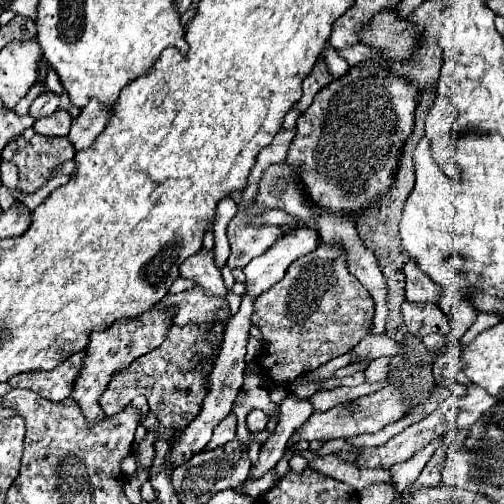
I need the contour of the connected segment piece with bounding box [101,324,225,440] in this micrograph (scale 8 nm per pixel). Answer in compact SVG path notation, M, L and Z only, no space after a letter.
M187 324L181 328L171 326L159 348L133 360L133 364L129 364L113 378L113 384L109 384L101 398L103 410L107 414L117 414L125 410L135 396L143 394L161 424L161 440L171 440L173 428L185 428L197 416L197 412L201 412L201 404L207 392L205 376L201 376L193 364L197 364L201 356L209 360L209 356L215 356L219 352L219 346L213 346L207 340L209 332L215 334L215 338L221 342L225 324Z

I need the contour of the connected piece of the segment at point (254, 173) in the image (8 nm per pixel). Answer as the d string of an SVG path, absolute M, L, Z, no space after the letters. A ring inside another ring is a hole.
M281 130L275 138L273 138L273 144L265 146L259 156L257 156L257 162L251 170L251 176L249 176L249 186L247 190L243 192L243 198L251 198L257 190L257 180L261 180L261 174L263 170L269 166L269 164L275 164L275 162L285 162L285 156L287 156L287 150L289 150L289 144L293 142L293 136L295 136L295 130Z

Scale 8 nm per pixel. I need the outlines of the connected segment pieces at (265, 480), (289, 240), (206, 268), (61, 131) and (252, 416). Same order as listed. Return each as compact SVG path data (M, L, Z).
M269 470L261 480L253 480L253 482L241 484L237 490L243 492L243 494L246 494L247 496L251 496L251 498L259 498L259 496L261 496L263 492L267 492L275 482L277 482L275 470Z
M297 228L291 234L277 240L273 248L253 258L247 264L247 268L243 268L247 276L247 292L243 296L255 298L257 294L277 284L285 276L289 264L315 250L317 244L319 244L317 232L311 228Z
M199 250L195 256L181 264L181 276L193 280L197 286L205 288L205 292L213 296L227 296L225 282L221 278L219 268L213 262L213 252Z
M59 108L47 118L35 120L33 124L33 130L43 136L67 136L69 128L71 128L71 116L63 108Z
M251 410L247 416L247 426L251 432L259 432L265 428L267 420L269 420L269 416L263 410Z

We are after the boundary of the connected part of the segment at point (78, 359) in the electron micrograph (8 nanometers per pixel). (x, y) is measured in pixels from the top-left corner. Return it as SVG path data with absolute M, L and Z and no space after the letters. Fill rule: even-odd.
M77 352L73 358L65 360L51 372L25 372L9 378L11 388L27 388L43 398L49 398L53 402L61 402L71 394L75 376L79 374L83 366L85 352Z

